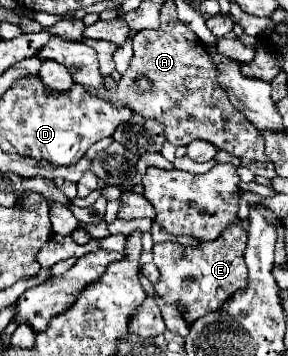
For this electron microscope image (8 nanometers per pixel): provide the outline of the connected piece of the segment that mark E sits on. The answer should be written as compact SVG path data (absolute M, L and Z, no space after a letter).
M240 225L228 227L216 241L202 243L200 247L182 247L178 243L156 243L154 245L154 263L160 269L160 281L154 283L156 293L176 307L188 323L198 317L218 311L236 289L246 287L248 269L244 263L248 233Z

